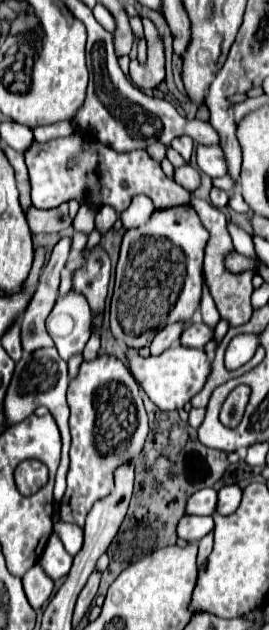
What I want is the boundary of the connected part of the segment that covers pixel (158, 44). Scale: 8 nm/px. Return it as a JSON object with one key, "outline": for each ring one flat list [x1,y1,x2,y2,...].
{"outline":[[144,17,142,25,148,45,148,57,144,65,137,59,130,61,130,79,140,89,154,89,164,81,164,43,150,19]]}

